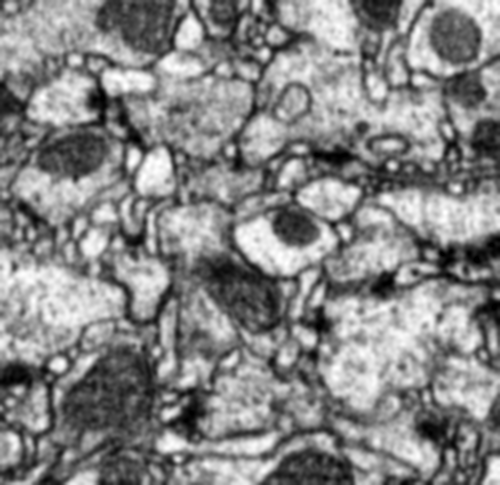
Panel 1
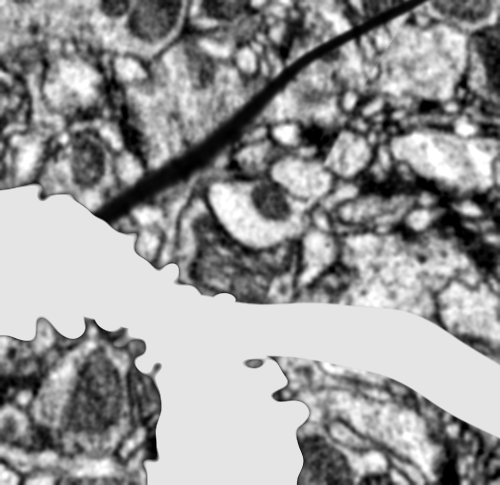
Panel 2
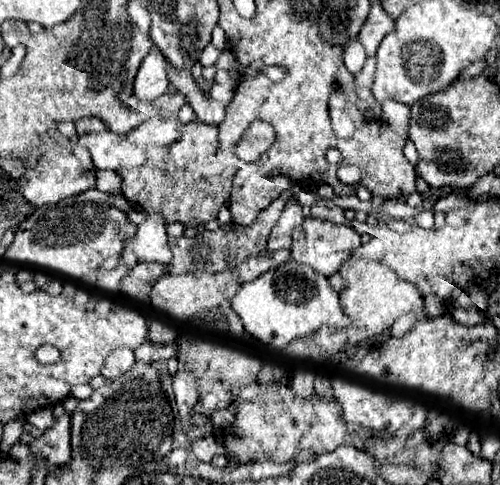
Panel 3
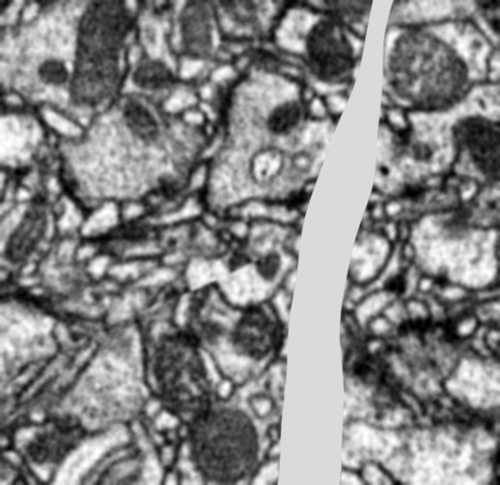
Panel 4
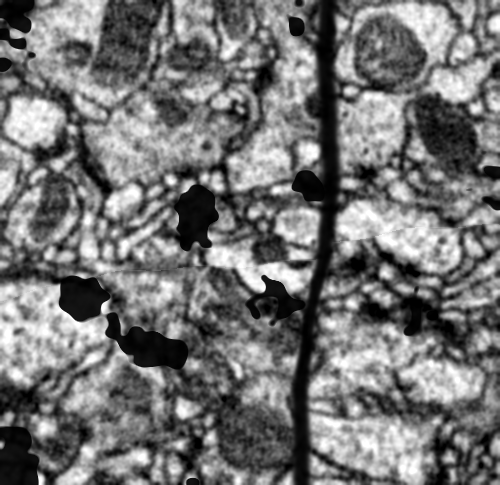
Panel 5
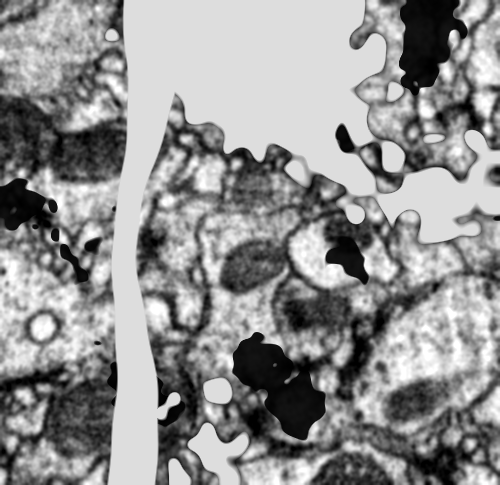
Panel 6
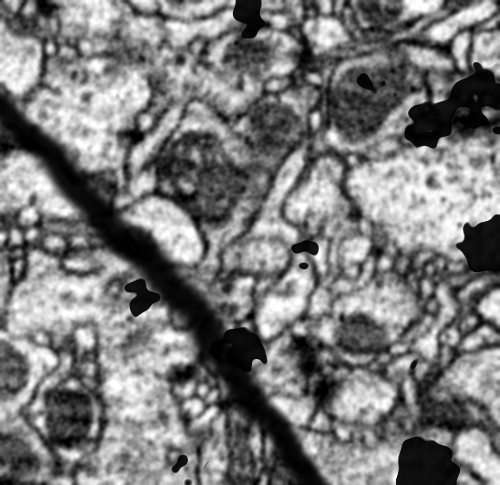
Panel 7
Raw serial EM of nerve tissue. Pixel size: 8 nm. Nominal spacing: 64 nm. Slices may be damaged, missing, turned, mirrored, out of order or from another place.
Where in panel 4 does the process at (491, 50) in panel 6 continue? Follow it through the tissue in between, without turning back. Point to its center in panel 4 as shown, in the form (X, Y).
(431, 66)

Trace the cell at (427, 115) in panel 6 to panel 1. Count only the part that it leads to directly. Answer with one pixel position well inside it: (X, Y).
(377, 86)

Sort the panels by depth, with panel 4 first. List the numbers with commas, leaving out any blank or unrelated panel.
4, 5, 2, 7, 1, 3, 6

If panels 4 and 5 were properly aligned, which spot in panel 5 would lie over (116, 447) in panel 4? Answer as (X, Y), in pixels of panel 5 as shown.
(134, 437)

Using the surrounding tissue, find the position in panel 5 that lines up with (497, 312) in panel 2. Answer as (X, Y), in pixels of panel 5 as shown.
(465, 386)

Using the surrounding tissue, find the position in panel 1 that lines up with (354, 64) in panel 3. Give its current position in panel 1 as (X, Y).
(390, 35)

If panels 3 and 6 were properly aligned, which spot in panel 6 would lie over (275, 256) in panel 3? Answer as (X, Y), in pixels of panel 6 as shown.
(328, 206)

